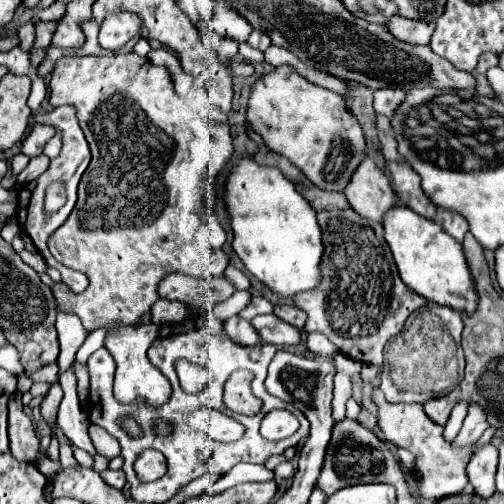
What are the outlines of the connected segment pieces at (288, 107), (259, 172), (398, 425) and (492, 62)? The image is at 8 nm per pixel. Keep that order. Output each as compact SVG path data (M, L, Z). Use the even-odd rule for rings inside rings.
M276 66L250 86L248 122L264 138L266 146L286 156L306 178L322 190L344 192L352 172L366 158L364 132L348 110L346 98L308 82L292 66Z
M250 158L240 160L226 182L226 204L234 232L232 248L250 274L254 274L278 296L294 296L304 290L314 290L320 284L320 260L324 254L324 244L316 212L308 204L308 200L304 200L304 196L294 188L294 184L282 176L278 168L260 166Z
M374 388L372 400L378 406L378 426L382 428L388 442L398 448L406 448L416 456L416 472L418 472L418 490L424 498L442 500L448 496L458 496L468 484L466 466L470 462L470 446L454 448L444 440L444 428L430 420L420 404L390 404L380 388Z
M488 52L488 54L480 56L476 72L488 72L488 68L492 68L492 66L498 66L498 56L492 54L492 52Z

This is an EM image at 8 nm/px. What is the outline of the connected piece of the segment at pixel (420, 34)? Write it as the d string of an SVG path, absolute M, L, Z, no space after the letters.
M392 16L386 28L388 32L392 32L392 36L396 36L396 40L402 40L408 44L428 44L434 32L432 22L416 22L416 20L406 20L400 16Z

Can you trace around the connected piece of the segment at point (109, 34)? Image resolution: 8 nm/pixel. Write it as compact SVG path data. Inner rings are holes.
M120 10L104 18L100 26L98 41L103 48L118 50L120 46L124 46L130 38L138 36L140 32L142 32L140 16L128 10Z

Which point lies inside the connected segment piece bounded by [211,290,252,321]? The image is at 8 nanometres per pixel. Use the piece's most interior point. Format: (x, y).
(233, 306)

